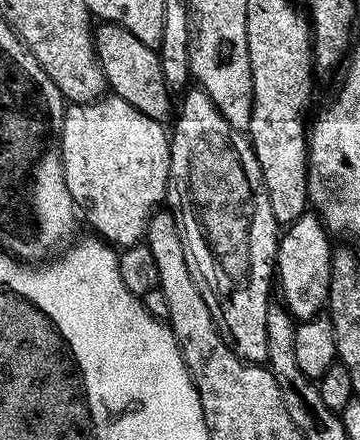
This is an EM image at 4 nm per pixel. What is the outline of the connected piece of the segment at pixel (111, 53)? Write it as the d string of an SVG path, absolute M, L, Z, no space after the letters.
M100 24L94 30L93 38L95 55L107 80L108 90L114 96L125 99L129 107L137 107L141 115L149 115L149 119L154 121L166 122L173 113L173 90L165 83L165 73L158 52L152 46L141 43L141 39L133 35L133 31L125 31L125 27L120 25Z

